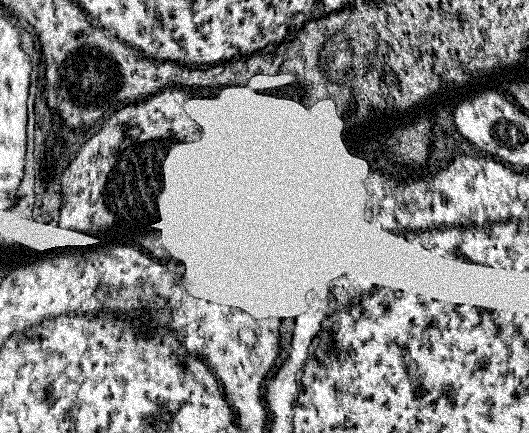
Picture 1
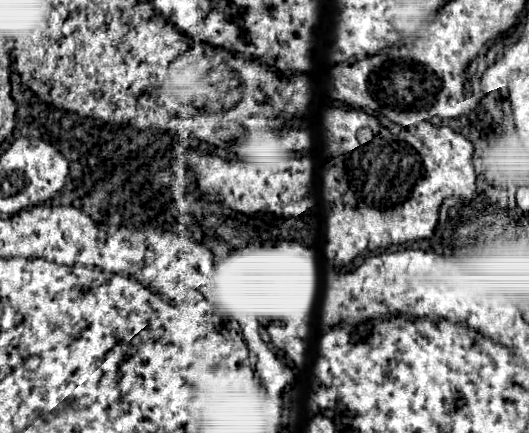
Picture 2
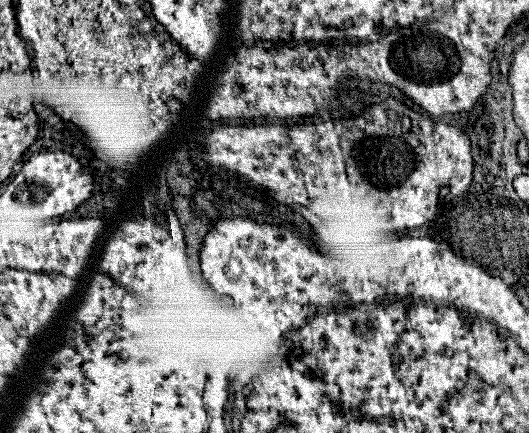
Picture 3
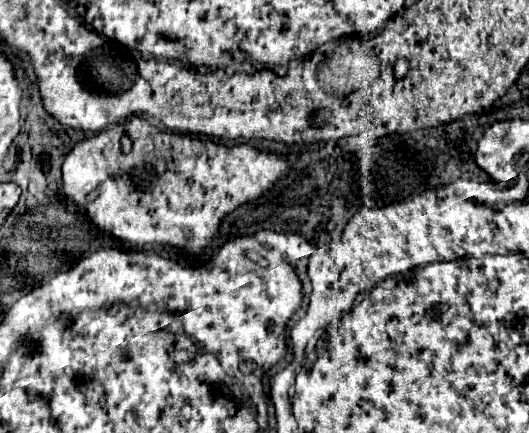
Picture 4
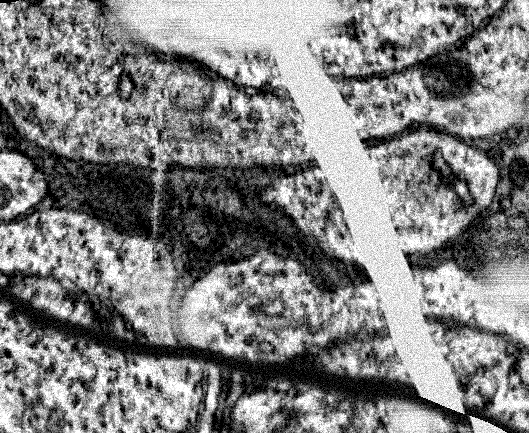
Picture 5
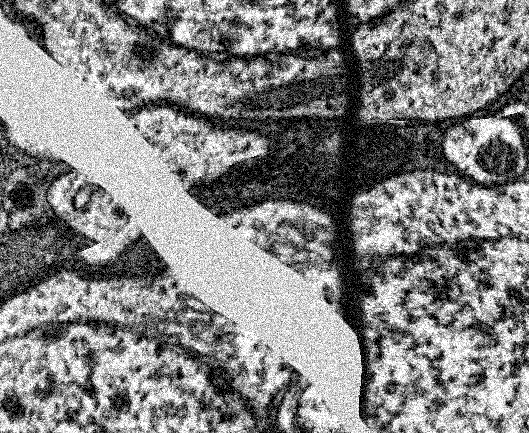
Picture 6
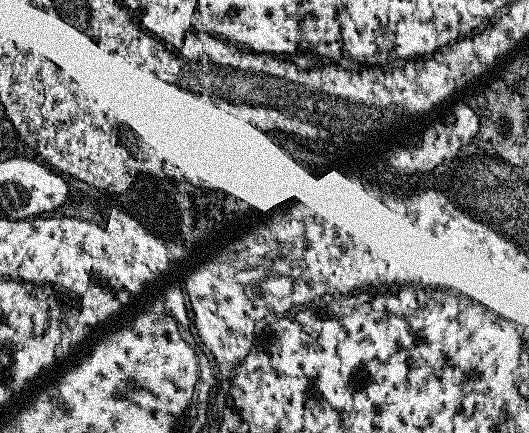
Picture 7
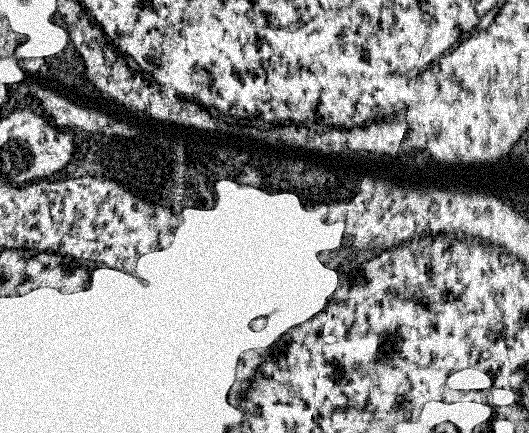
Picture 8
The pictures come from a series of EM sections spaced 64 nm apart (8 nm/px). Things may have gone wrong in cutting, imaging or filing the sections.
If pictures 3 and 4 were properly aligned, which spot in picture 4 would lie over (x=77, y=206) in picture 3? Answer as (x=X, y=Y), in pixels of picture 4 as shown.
(x=487, y=176)

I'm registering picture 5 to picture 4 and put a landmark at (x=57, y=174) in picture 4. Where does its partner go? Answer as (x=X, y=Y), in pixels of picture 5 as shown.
(x=502, y=183)

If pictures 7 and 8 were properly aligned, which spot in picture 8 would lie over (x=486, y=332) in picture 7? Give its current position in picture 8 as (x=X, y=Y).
(x=512, y=289)

